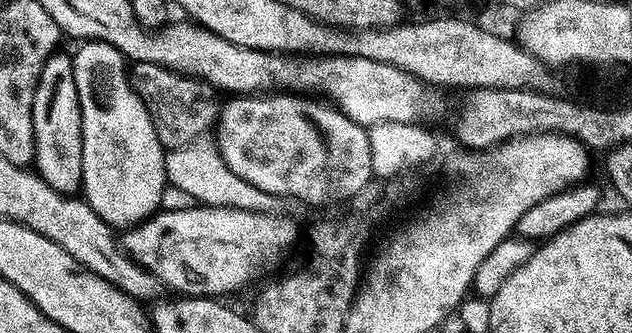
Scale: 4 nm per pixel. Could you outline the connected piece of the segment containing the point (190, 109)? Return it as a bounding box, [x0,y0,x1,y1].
[131,63,219,150]

